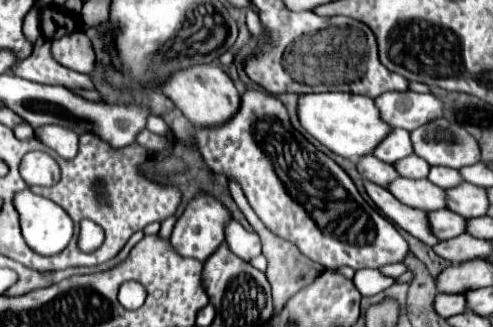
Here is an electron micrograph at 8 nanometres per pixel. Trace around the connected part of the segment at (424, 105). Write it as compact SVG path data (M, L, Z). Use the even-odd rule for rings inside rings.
M391 91L383 93L375 99L381 117L393 125L407 131L413 131L433 119L443 117L445 105L439 97L431 93L415 93L415 91Z

